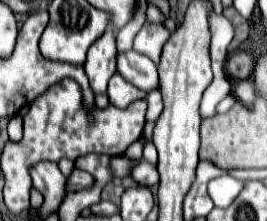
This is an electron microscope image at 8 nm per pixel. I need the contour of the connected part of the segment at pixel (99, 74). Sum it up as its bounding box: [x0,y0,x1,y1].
[85,29,115,93]

